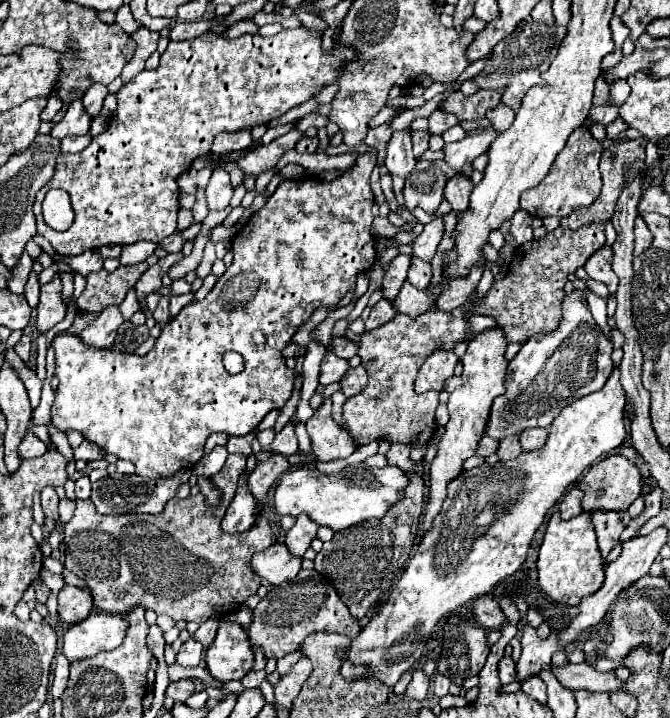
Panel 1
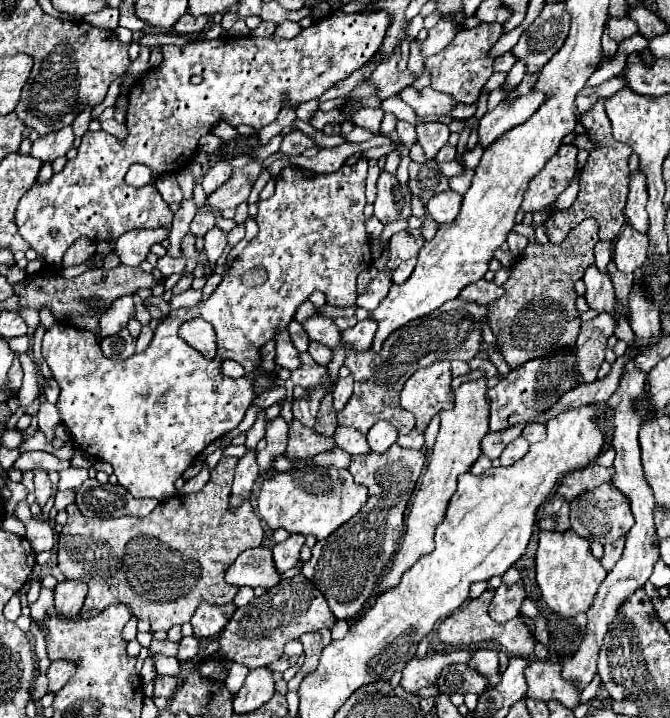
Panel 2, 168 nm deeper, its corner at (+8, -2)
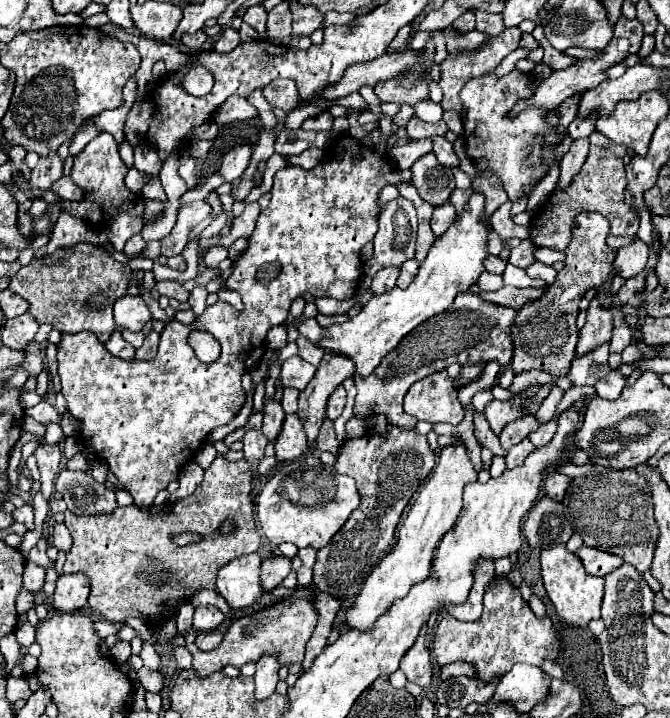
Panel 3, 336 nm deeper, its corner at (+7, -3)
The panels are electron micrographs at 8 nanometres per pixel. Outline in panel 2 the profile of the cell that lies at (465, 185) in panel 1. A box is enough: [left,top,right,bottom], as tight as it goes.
[427,191,461,223]

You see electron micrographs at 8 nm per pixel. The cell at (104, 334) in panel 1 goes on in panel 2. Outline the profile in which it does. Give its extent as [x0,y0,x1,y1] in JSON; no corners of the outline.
[99,297,135,337]

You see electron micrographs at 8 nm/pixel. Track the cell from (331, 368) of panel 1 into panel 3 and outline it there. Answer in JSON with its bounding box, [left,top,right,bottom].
[280,356,316,390]

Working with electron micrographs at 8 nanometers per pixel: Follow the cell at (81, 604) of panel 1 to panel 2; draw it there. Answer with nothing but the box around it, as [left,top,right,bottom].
[55,581,87,619]

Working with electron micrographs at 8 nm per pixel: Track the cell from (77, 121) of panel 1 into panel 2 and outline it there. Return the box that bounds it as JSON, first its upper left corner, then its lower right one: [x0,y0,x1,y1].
[31,127,73,163]

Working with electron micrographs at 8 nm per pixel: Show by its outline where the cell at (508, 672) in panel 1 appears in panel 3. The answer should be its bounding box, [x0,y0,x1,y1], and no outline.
[440,662,476,680]

